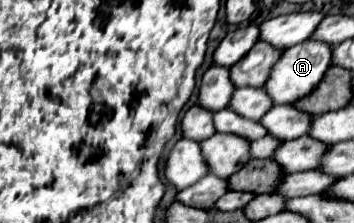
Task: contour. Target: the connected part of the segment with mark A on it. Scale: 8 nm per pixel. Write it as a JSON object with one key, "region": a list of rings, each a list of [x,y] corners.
{"region":[[[306,40],[304,44],[296,44],[292,48],[288,48],[284,52],[284,56],[276,62],[276,66],[270,72],[268,82],[264,84],[264,88],[268,92],[272,92],[272,98],[276,98],[276,104],[284,104],[284,102],[298,102],[306,96],[310,96],[318,84],[322,82],[322,78],[326,76],[328,68],[332,68],[332,52],[336,46],[326,44],[322,40]]]}

